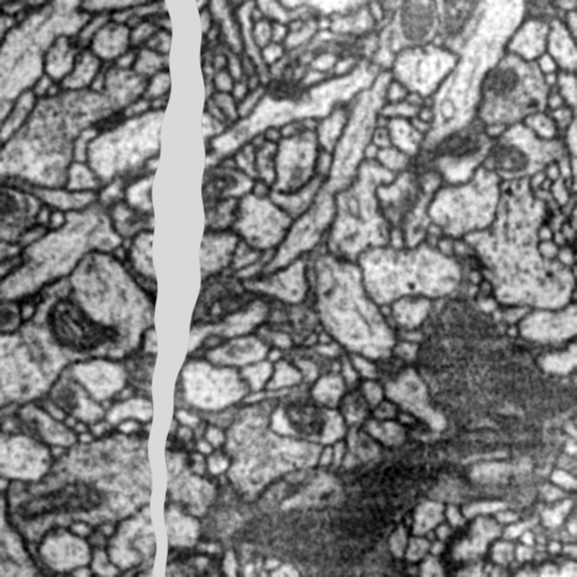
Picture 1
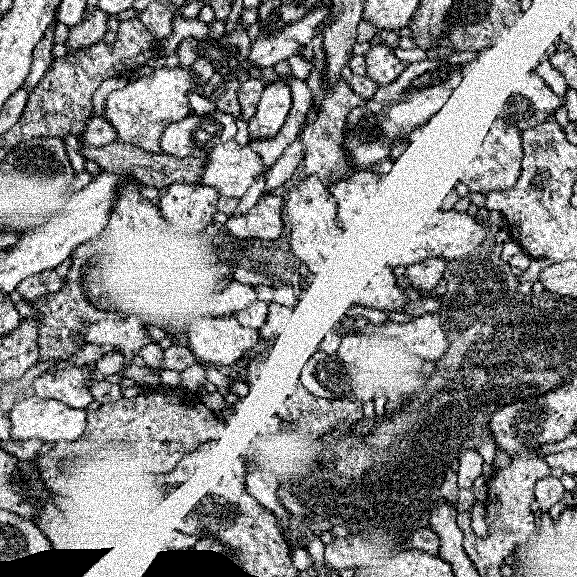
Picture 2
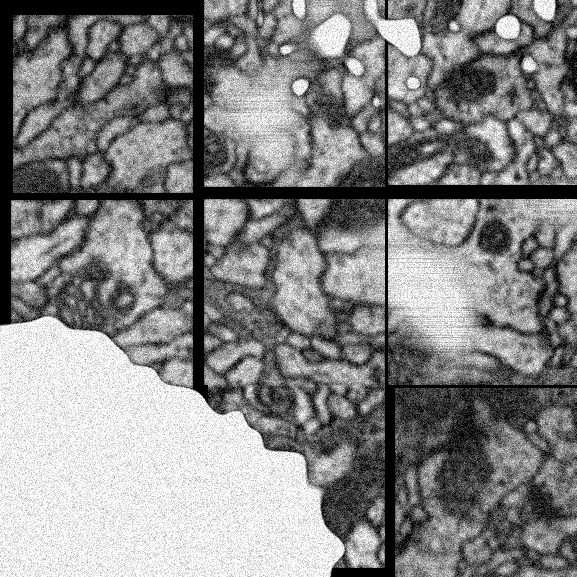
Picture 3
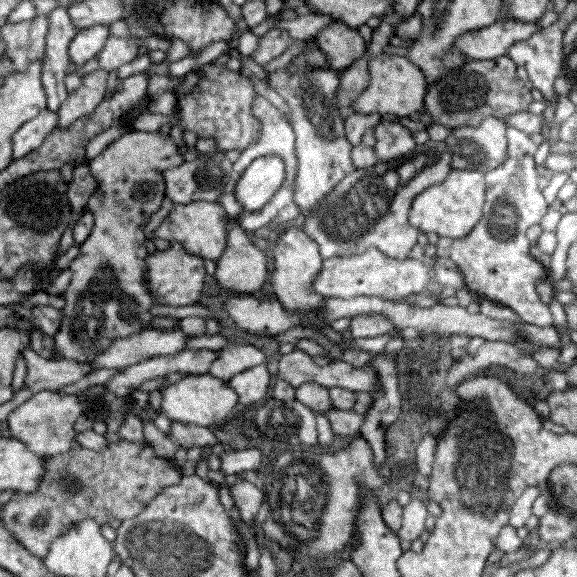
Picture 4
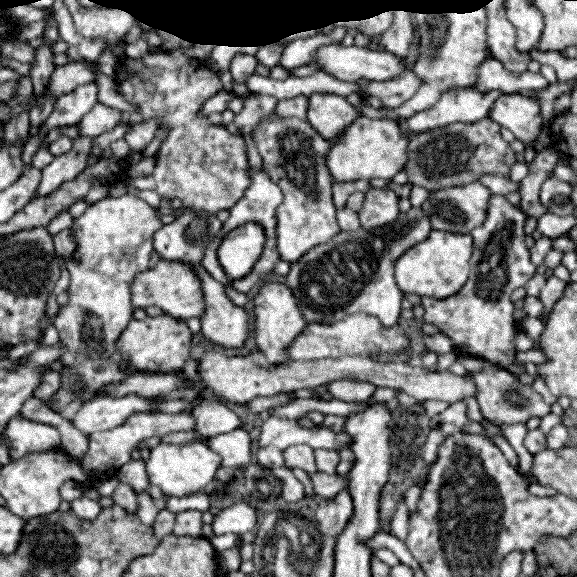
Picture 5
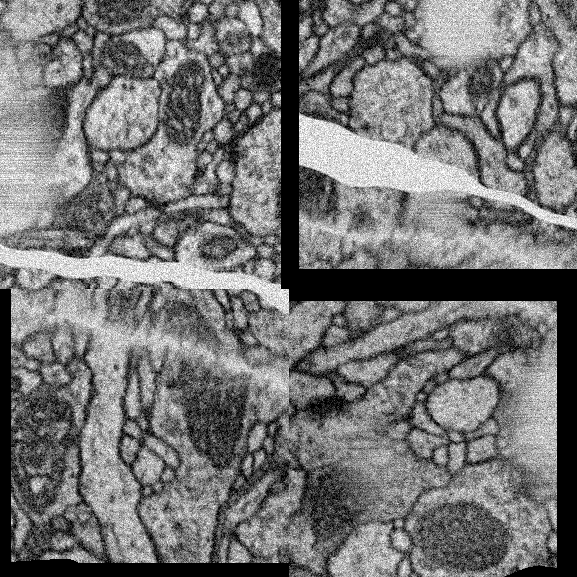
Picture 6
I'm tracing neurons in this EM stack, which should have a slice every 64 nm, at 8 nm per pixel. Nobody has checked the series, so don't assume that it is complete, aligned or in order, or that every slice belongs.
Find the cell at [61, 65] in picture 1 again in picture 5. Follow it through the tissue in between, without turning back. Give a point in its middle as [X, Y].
[70, 109]

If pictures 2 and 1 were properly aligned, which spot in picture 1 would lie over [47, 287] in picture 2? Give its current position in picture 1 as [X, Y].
[14, 323]

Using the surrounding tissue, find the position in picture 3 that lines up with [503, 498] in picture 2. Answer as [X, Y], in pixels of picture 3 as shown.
[423, 553]

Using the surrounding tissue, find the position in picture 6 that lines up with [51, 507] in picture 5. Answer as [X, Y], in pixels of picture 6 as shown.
[338, 457]

